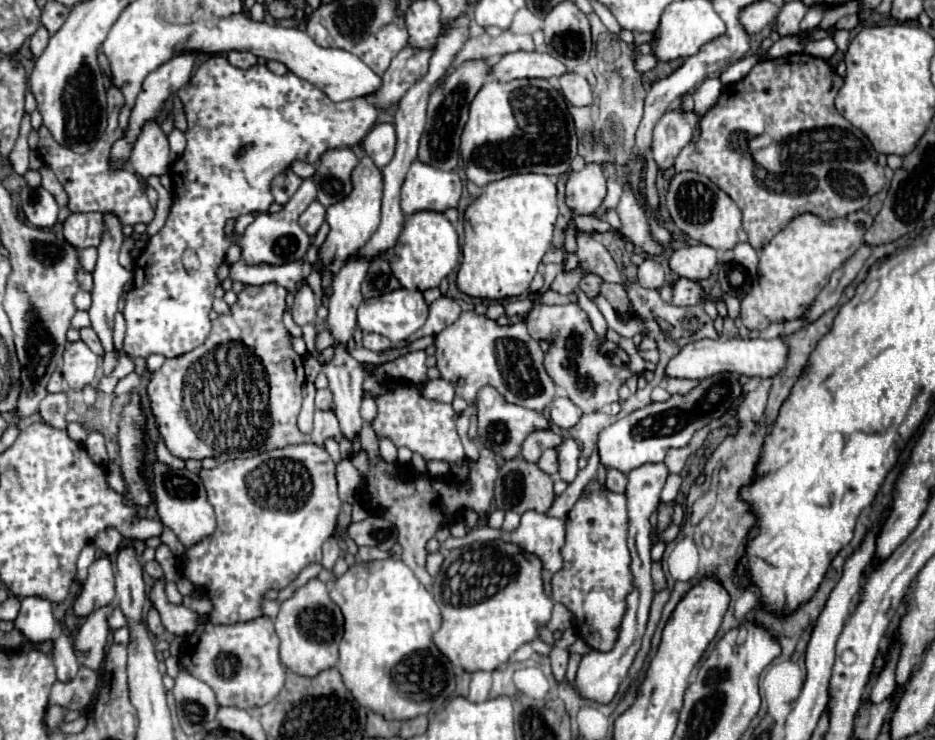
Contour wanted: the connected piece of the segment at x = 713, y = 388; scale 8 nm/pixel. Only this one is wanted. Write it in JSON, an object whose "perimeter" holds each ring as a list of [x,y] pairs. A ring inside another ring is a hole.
{"perimeter":[[[716,374],[706,378],[698,388],[694,388],[686,396],[674,394],[666,402],[654,402],[646,408],[640,408],[626,418],[606,426],[598,434],[598,456],[600,464],[606,470],[620,470],[628,474],[634,468],[644,464],[656,464],[664,460],[666,450],[682,448],[690,442],[692,434],[700,430],[706,422],[710,422],[708,412],[726,412],[732,406],[732,400],[738,398],[742,386],[738,380],[732,380],[732,374]]]}

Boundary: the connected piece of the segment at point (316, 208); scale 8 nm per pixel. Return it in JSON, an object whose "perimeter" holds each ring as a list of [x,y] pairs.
{"perimeter":[[[316,200],[312,202],[300,216],[300,226],[310,234],[310,236],[316,236],[320,224],[324,222],[324,214],[326,214],[326,208]]]}

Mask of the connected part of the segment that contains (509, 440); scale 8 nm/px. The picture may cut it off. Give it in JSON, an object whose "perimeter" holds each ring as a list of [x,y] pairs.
{"perimeter":[[[484,386],[478,392],[476,404],[478,404],[478,442],[502,460],[514,460],[520,456],[520,448],[528,432],[550,428],[550,420],[542,412],[532,412],[518,404],[508,404],[492,386]]]}

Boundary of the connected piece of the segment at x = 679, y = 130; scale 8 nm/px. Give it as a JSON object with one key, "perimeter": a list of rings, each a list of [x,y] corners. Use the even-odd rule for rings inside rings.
{"perimeter":[[[674,108],[658,120],[654,128],[652,156],[660,170],[666,170],[674,164],[680,150],[690,144],[698,124],[700,116],[696,112],[684,112],[682,108]]]}

